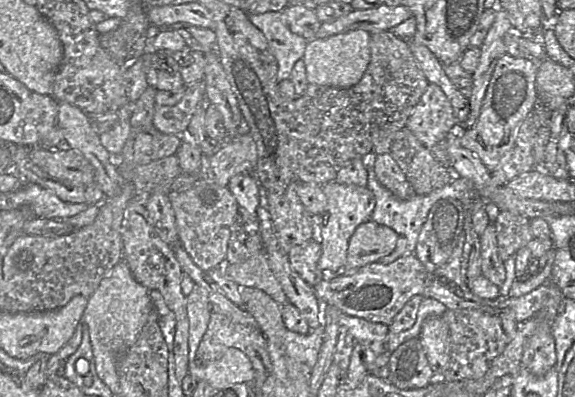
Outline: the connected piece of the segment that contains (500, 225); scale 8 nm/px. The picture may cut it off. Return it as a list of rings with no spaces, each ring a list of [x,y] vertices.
[[[498,211],[493,219],[497,236],[499,258],[505,262],[532,240],[530,218]]]

